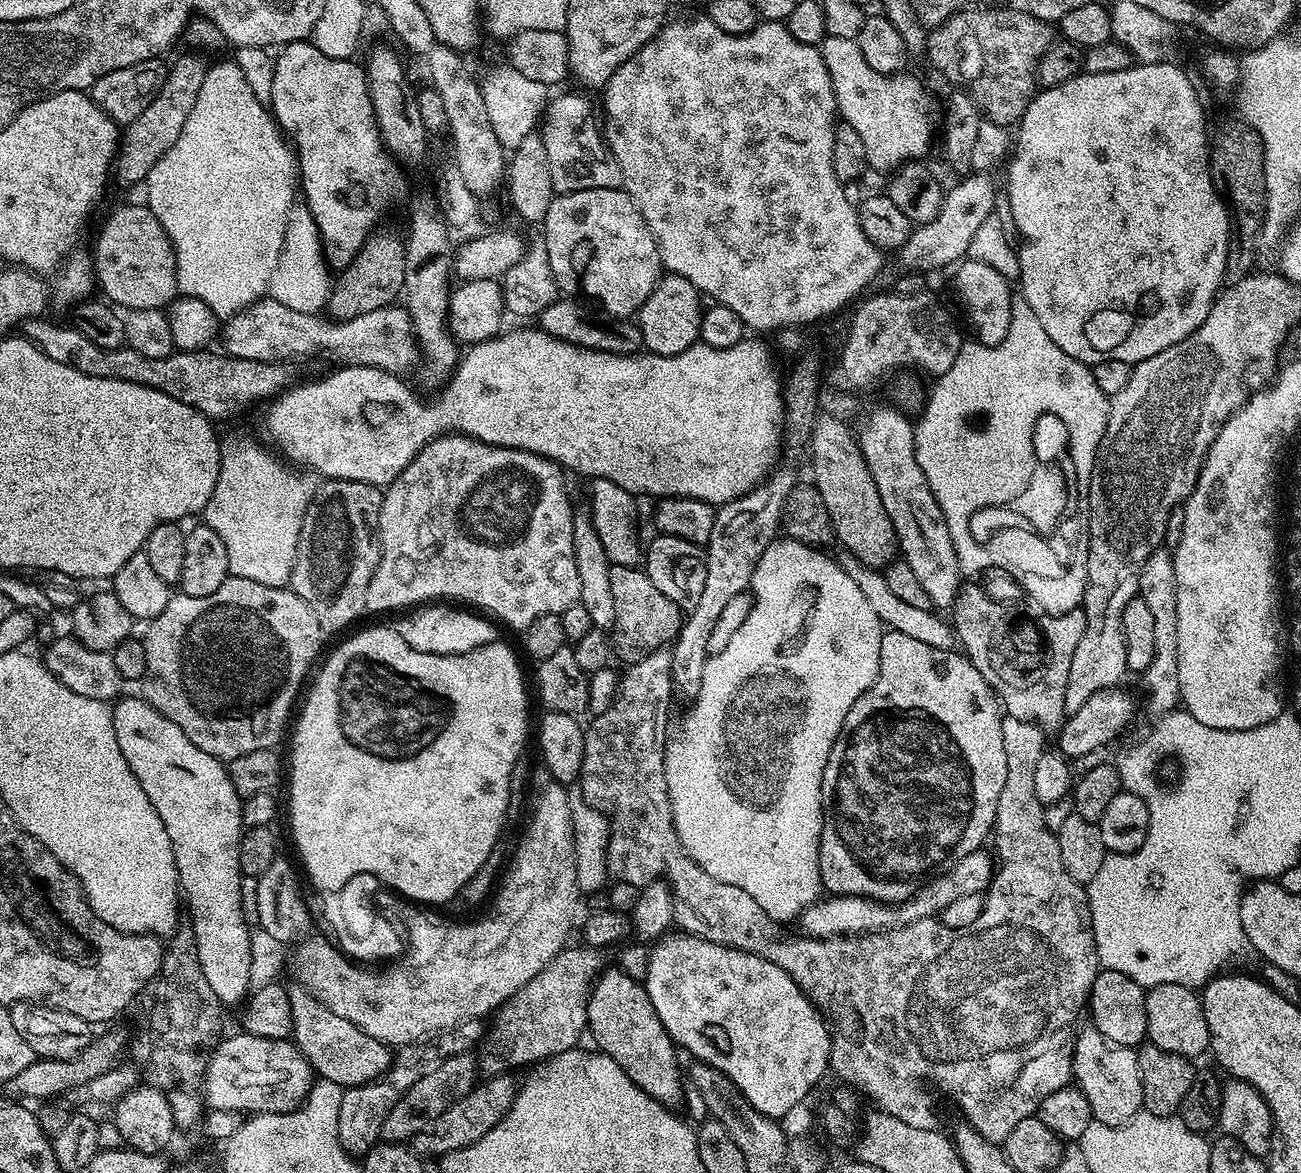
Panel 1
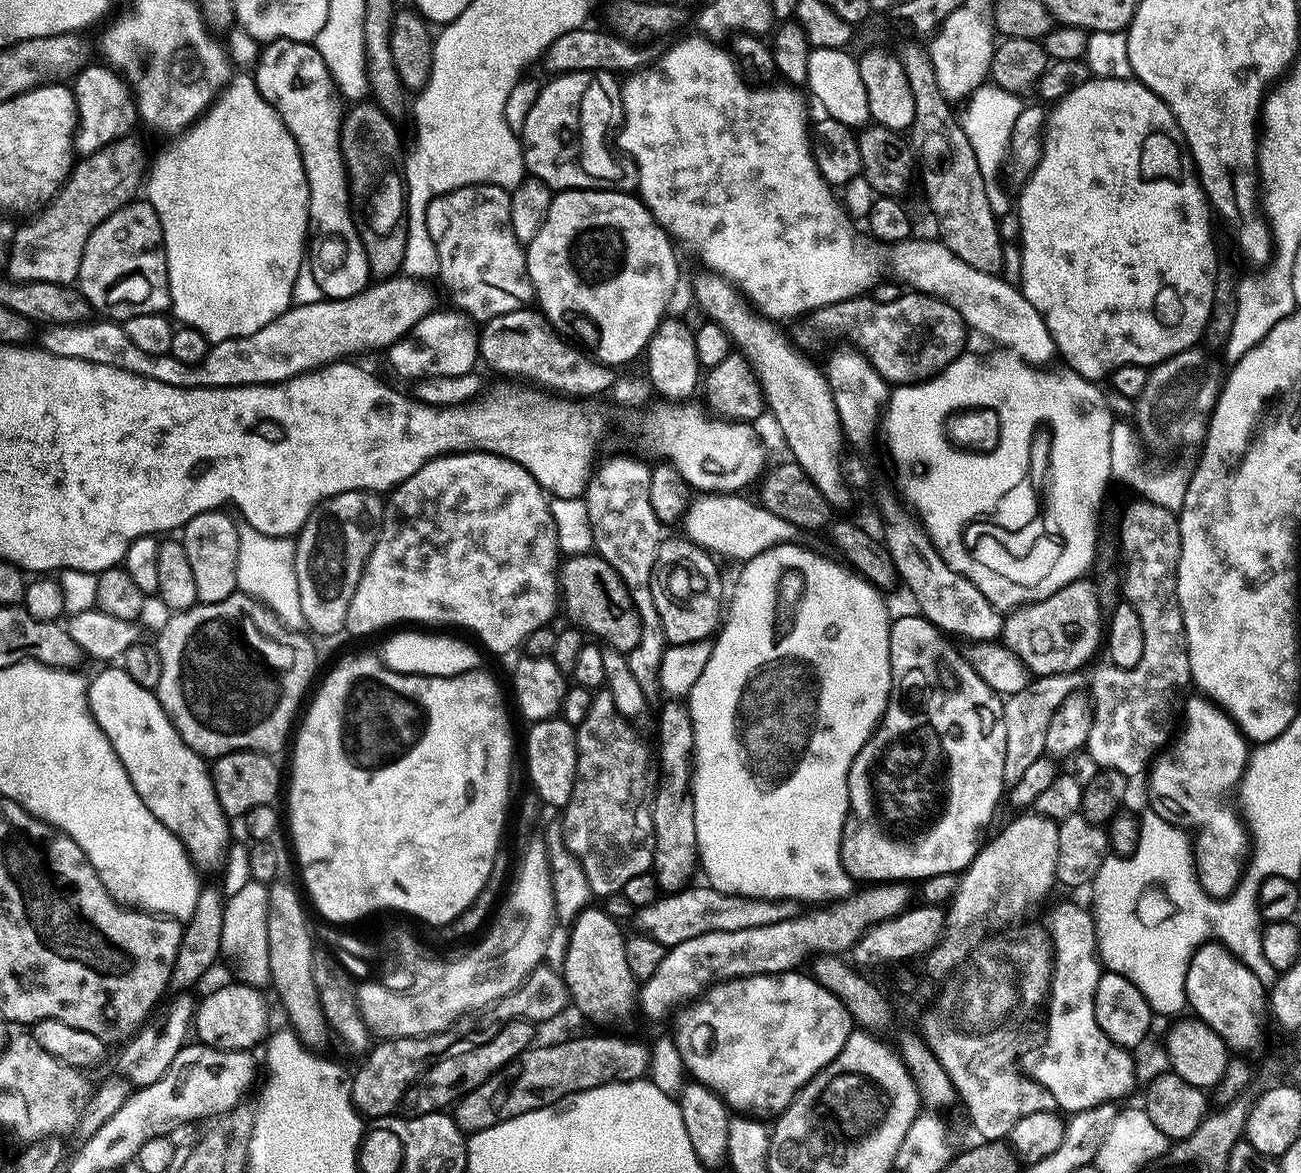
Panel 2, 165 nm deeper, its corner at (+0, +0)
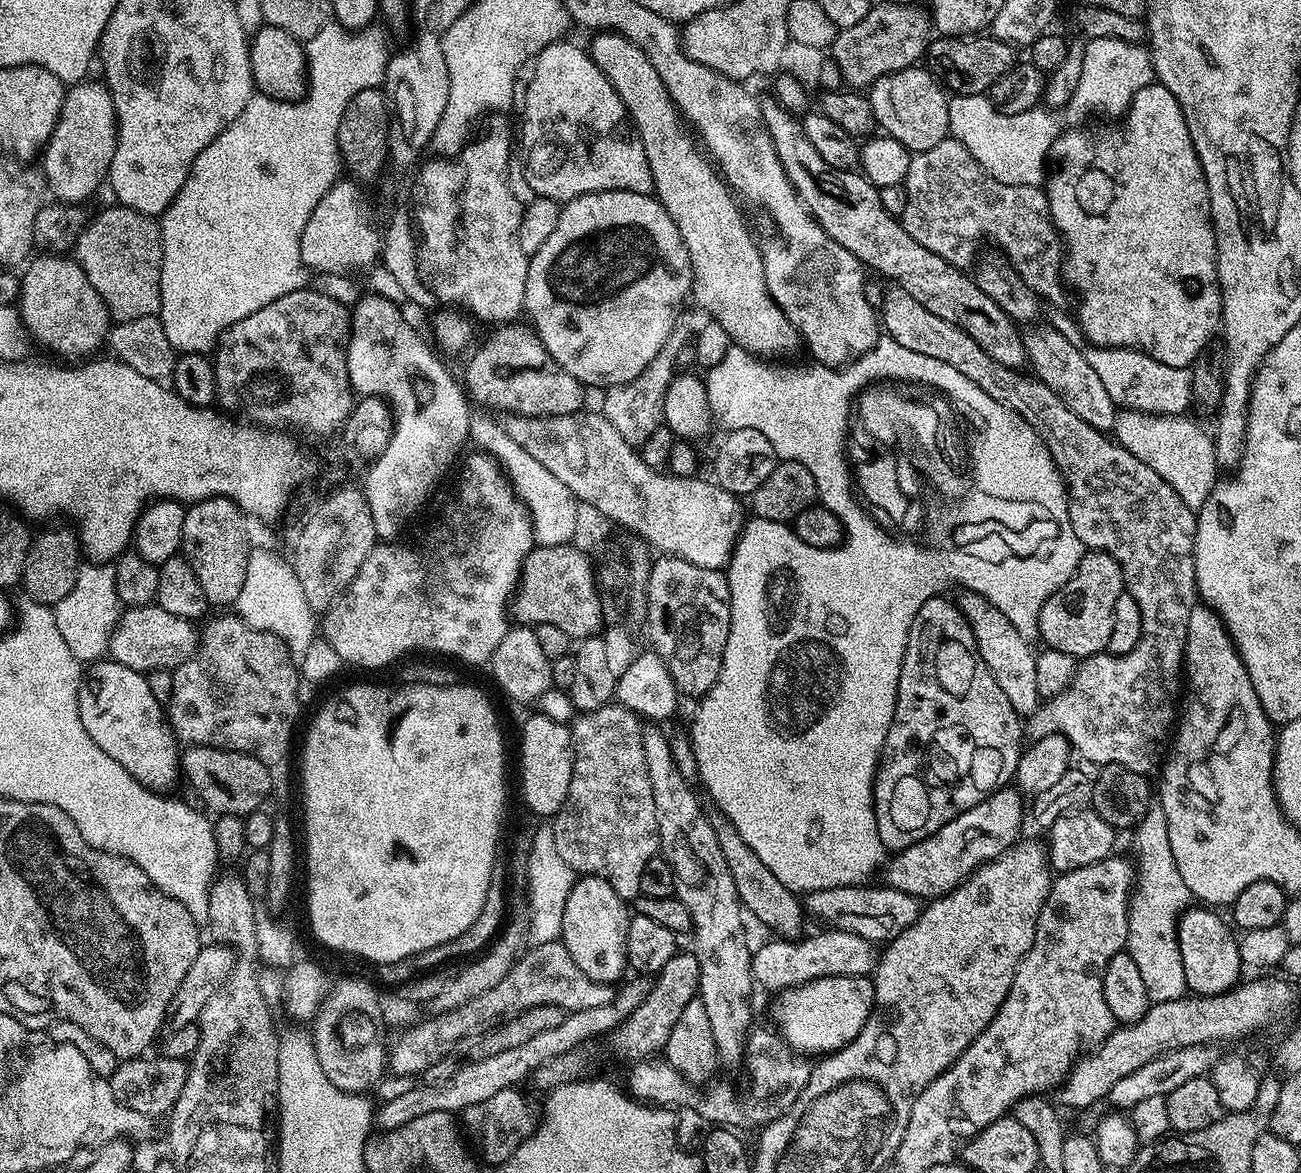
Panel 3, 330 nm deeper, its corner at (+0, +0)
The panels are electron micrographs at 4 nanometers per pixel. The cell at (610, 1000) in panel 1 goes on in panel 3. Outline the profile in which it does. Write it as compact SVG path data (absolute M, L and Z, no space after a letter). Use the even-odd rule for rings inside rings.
M581 875L566 898L566 911L562 913L560 940L570 950L570 958L596 982L613 985L629 967L626 950L626 930L630 919L629 905L606 882L597 876Z

